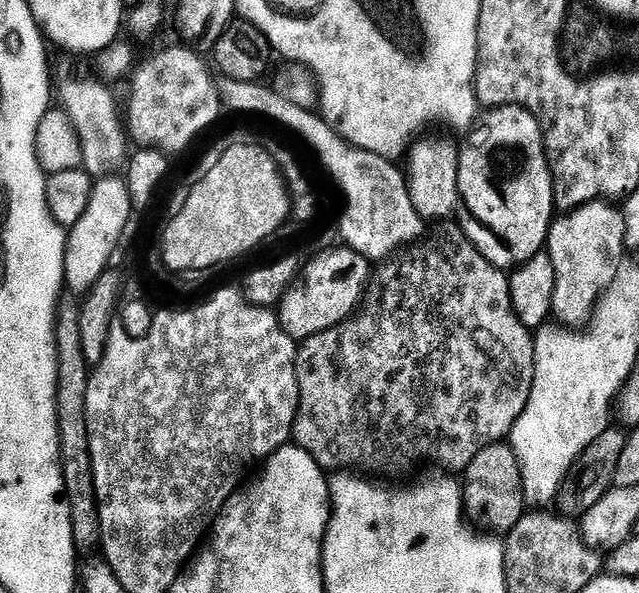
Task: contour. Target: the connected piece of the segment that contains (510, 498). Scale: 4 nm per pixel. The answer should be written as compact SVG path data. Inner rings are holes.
M499 441L483 448L483 452L479 452L479 456L475 456L475 460L471 460L469 467L464 470L463 478L463 509L466 519L478 531L492 532L497 536L508 535L527 512L525 485L521 479L521 462L515 456L512 445Z

